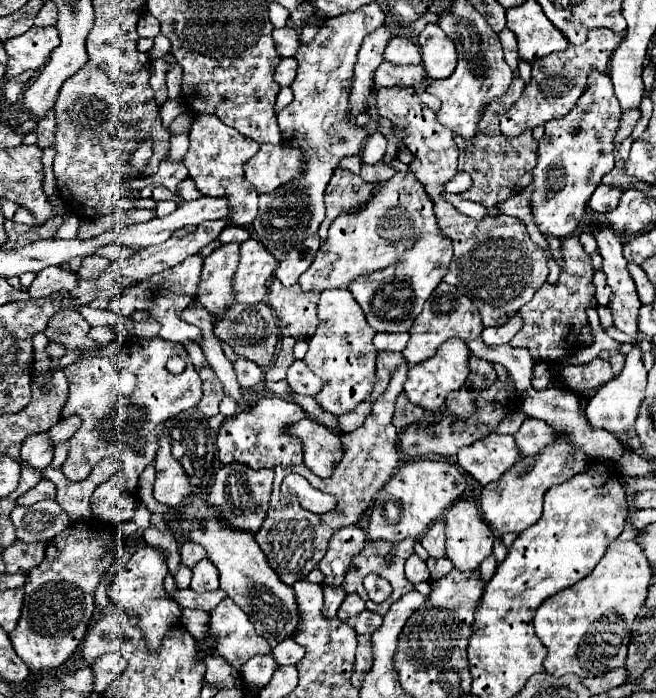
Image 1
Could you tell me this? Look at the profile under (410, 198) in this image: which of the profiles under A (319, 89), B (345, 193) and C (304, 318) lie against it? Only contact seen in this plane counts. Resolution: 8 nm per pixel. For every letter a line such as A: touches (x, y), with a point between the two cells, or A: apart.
A: touches (311, 263)
B: touches (349, 212)
C: touches (309, 291)

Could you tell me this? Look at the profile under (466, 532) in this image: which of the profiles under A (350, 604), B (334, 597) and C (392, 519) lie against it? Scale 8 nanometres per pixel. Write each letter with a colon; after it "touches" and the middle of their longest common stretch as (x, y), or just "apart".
A: apart
B: apart
C: touches (451, 505)

